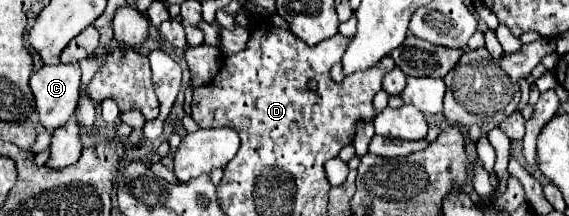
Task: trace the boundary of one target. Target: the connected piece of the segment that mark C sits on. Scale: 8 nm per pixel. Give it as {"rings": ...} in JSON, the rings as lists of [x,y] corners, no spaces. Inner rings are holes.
{"rings":[[[53,64],[33,72],[29,86],[35,96],[35,112],[45,130],[65,124],[77,106],[81,70],[77,64]]]}

